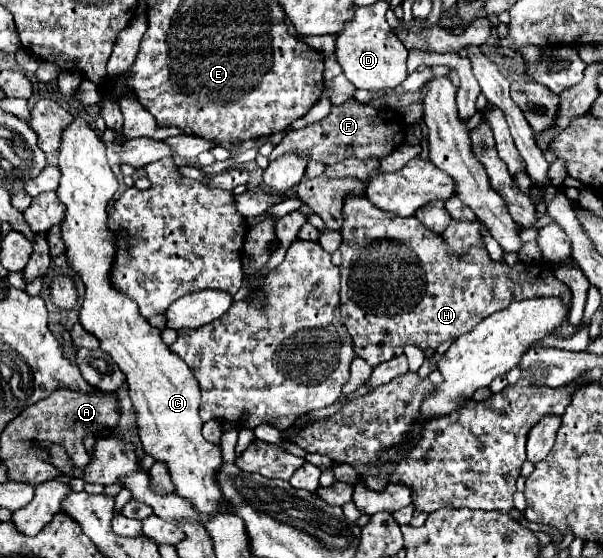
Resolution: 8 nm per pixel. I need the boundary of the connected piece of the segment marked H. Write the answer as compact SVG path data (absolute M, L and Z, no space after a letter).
M351 196L345 200L343 206L343 228L341 228L341 256L343 256L343 264L341 264L341 322L345 324L347 332L351 334L353 340L353 350L357 356L365 358L369 366L379 366L381 362L387 362L393 358L393 348L395 346L405 346L405 344L417 344L419 348L437 348L443 342L453 342L455 338L459 338L461 334L473 330L481 320L485 320L487 316L491 316L493 312L505 310L513 300L523 300L523 298L545 298L545 296L553 296L553 298L561 298L561 302L565 302L565 306L571 306L571 288L555 278L555 264L547 262L547 260L535 260L535 262L517 262L515 266L509 266L507 262L495 262L489 258L489 252L485 248L479 246L471 246L465 254L449 254L449 244L441 234L431 232L429 228L425 228L415 216L409 218L401 218L395 214L389 214L385 210L379 210L375 204L371 204L367 198L359 198L359 196Z

